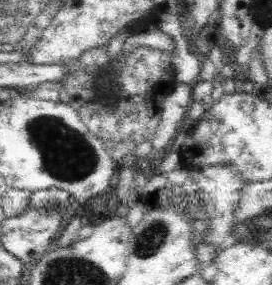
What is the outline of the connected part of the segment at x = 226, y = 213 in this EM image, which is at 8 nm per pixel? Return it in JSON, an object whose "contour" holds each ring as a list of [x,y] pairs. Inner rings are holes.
{"contour":[[[209,165],[201,169],[197,184],[205,202],[205,225],[207,225],[205,244],[211,244],[213,248],[219,250],[232,246],[235,240],[229,231],[235,223],[235,211],[239,209],[241,190],[248,185],[248,182],[233,165]]]}

